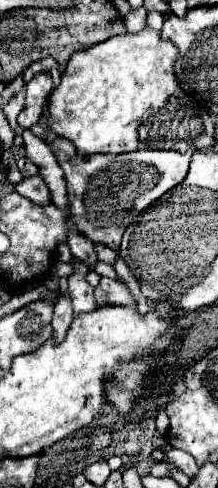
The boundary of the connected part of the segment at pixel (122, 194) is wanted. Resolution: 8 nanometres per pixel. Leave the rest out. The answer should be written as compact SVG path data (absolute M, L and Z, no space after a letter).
M55 138L51 148L65 172L71 218L79 232L83 232L95 244L101 242L113 250L119 250L121 236L133 218L185 180L193 154L193 150L187 150L185 154L173 150L135 150L125 154L81 156L67 138Z

